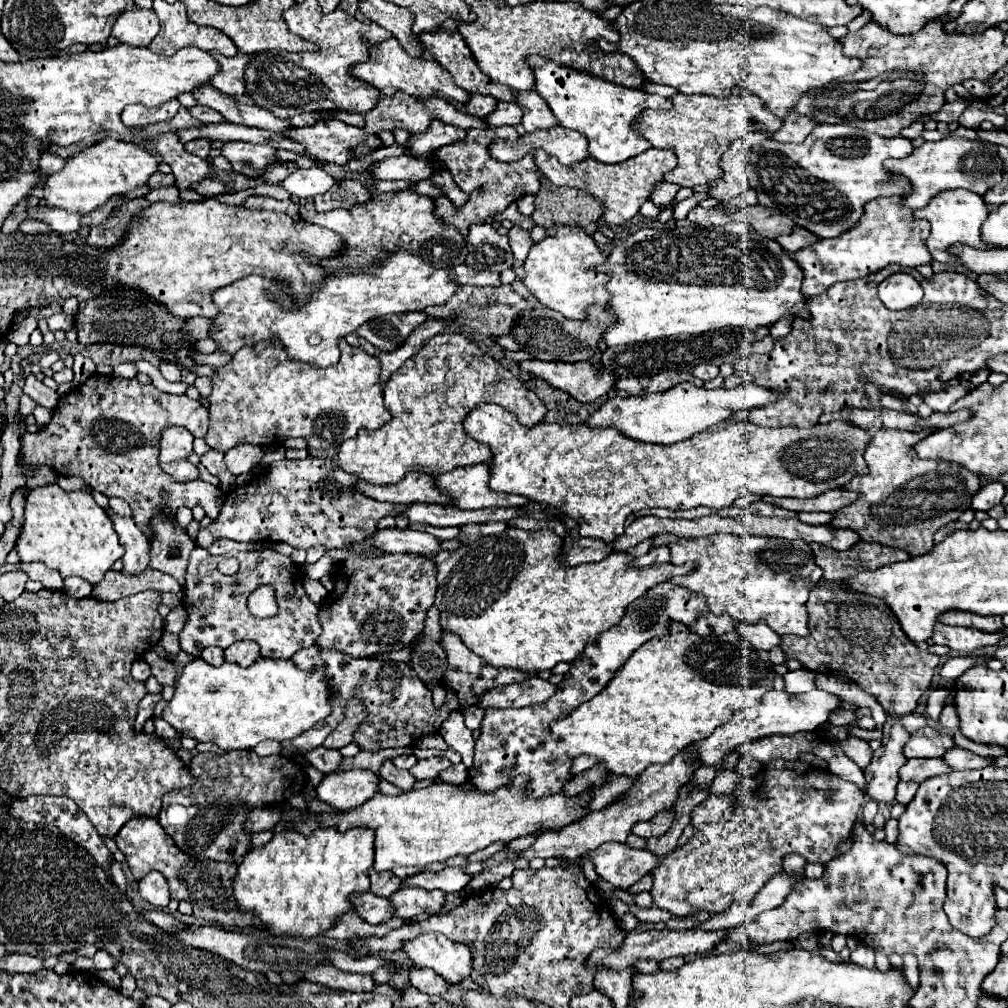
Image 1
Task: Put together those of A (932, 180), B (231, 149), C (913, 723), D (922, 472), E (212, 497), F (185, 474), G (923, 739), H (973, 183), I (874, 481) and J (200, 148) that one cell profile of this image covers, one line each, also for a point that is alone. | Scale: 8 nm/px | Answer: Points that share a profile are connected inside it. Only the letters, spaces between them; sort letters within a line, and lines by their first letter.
A H
B
C
D I
E
F
G
J

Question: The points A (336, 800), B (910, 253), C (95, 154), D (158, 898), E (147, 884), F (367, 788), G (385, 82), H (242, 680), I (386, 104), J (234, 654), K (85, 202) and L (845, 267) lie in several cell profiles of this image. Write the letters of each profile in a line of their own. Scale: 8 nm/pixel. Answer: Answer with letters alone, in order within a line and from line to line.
A F
B L
C K
D E
G
H
I
J

